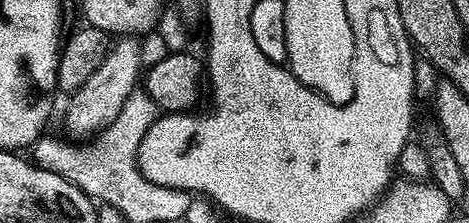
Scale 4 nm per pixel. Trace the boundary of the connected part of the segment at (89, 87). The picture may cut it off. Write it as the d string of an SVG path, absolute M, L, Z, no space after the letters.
M119 37L108 46L107 54L97 65L96 72L79 89L69 95L69 101L71 101L71 104L67 107L67 123L69 126L77 131L95 131L94 133L102 132L104 127L111 126L113 117L117 117L117 113L120 113L121 107L125 104L125 99L137 90L141 72L145 67L143 51L139 48L138 41L140 40L135 37Z

